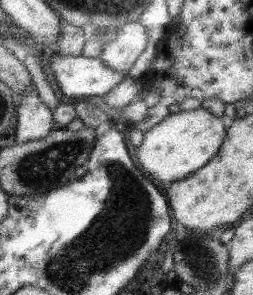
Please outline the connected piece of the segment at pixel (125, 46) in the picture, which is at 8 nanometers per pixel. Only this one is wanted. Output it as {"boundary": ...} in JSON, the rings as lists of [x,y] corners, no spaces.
{"boundary":[[[129,21],[117,29],[115,40],[103,47],[101,59],[117,73],[128,74],[147,46],[147,29],[137,21]]]}

